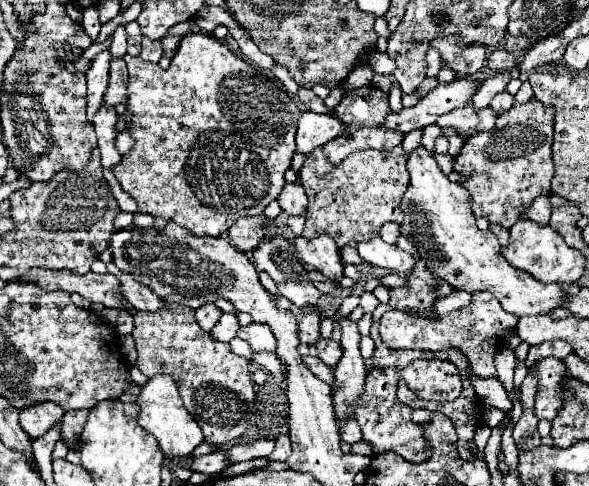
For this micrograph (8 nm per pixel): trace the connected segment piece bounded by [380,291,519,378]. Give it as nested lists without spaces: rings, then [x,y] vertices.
[[[478,291],[472,294],[472,304],[460,310],[454,310],[450,314],[438,316],[436,320],[412,316],[406,312],[386,312],[380,320],[382,332],[380,338],[386,346],[398,350],[398,348],[410,348],[410,350],[446,350],[446,348],[460,348],[472,364],[472,370],[480,378],[496,376],[494,366],[494,354],[502,350],[506,344],[502,340],[502,332],[506,328],[514,328],[518,324],[519,317],[505,312],[499,301],[488,291]]]

